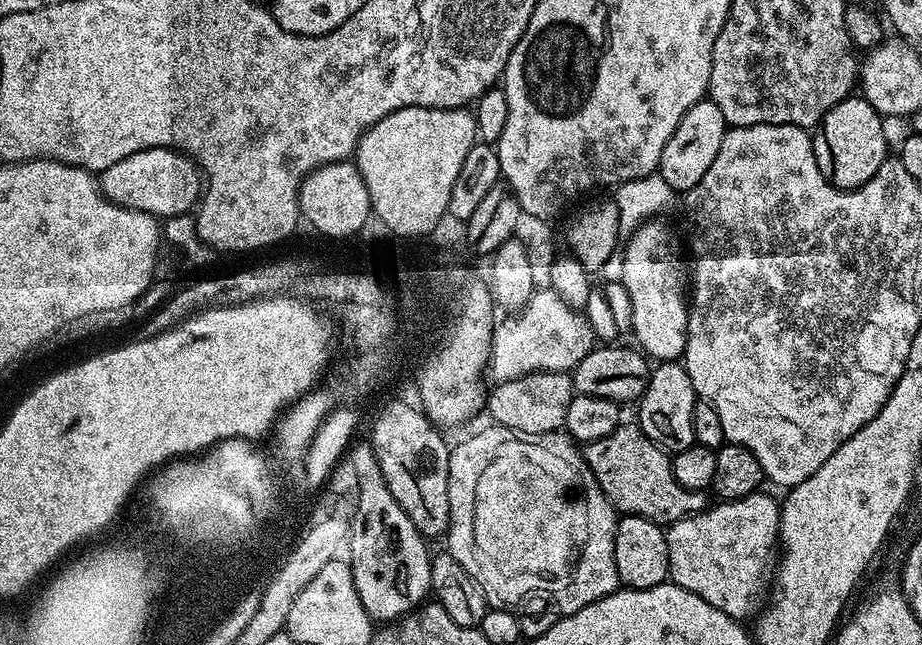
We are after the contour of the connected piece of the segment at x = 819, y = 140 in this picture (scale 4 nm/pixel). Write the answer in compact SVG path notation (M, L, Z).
M856 94L838 102L838 106L831 108L820 119L819 125L812 136L812 149L814 150L814 158L818 162L818 170L822 170L822 174L828 179L829 184L833 184L835 188L845 190L860 188L876 173L878 166L882 166L882 162L889 155L888 140L884 137L883 123L885 124L885 121L880 113L874 110L874 106L870 106L868 100Z

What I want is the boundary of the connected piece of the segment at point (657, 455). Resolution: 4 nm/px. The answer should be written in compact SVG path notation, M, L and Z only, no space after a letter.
M621 423L619 428L615 428L606 438L589 440L583 445L584 461L590 466L598 486L604 492L606 499L610 501L617 513L630 516L641 516L650 522L661 526L667 526L678 522L687 516L693 516L696 512L703 512L706 507L703 491L695 492L678 482L674 478L672 469L672 456L659 444L654 443L640 428L639 423Z

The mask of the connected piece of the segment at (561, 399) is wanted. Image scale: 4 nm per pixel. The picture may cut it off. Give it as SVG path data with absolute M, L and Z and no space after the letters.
M531 372L513 380L502 380L495 385L496 389L489 391L486 396L486 412L492 415L493 425L518 430L526 434L546 434L558 432L564 428L566 410L574 395L572 377L566 372Z

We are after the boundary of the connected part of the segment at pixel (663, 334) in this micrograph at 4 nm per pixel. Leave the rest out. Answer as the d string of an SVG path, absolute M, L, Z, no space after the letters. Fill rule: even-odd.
M660 218L645 220L627 240L618 280L631 296L632 332L649 357L657 356L655 359L660 362L675 361L684 355L690 311L686 299L686 264L684 268L680 261L680 244L671 226L663 224Z

